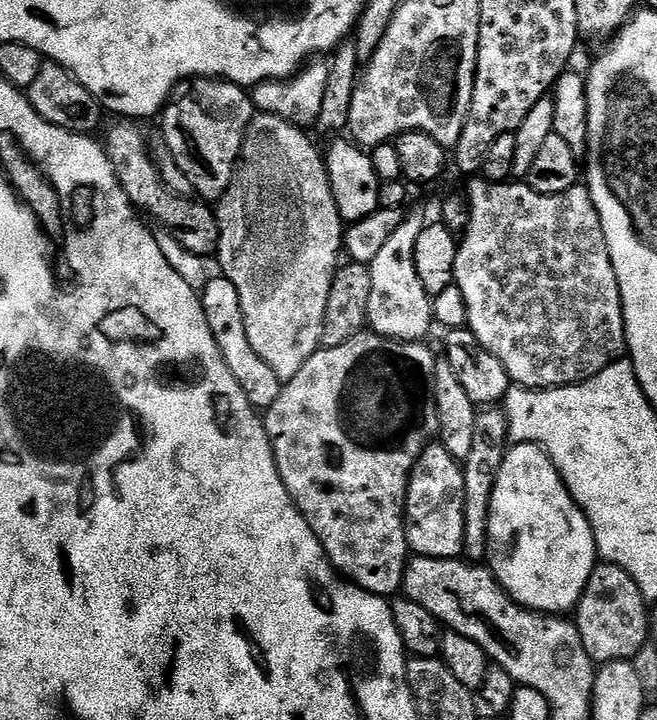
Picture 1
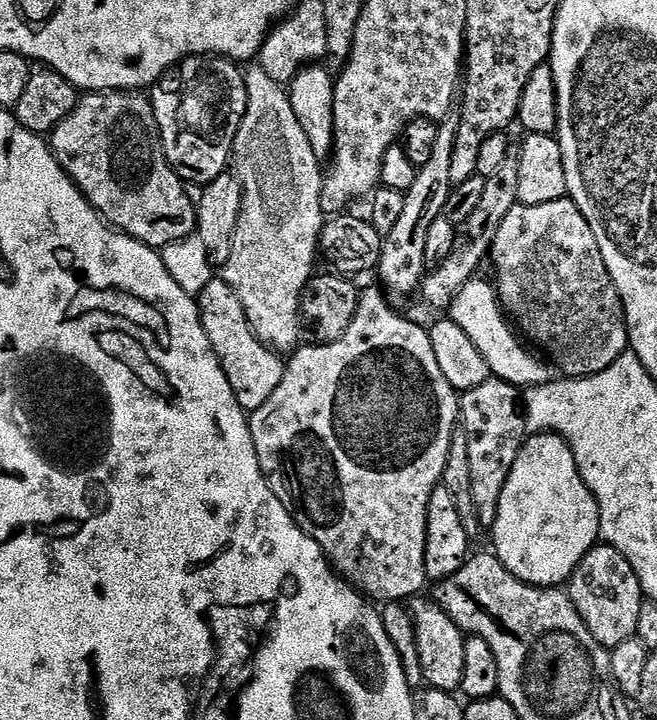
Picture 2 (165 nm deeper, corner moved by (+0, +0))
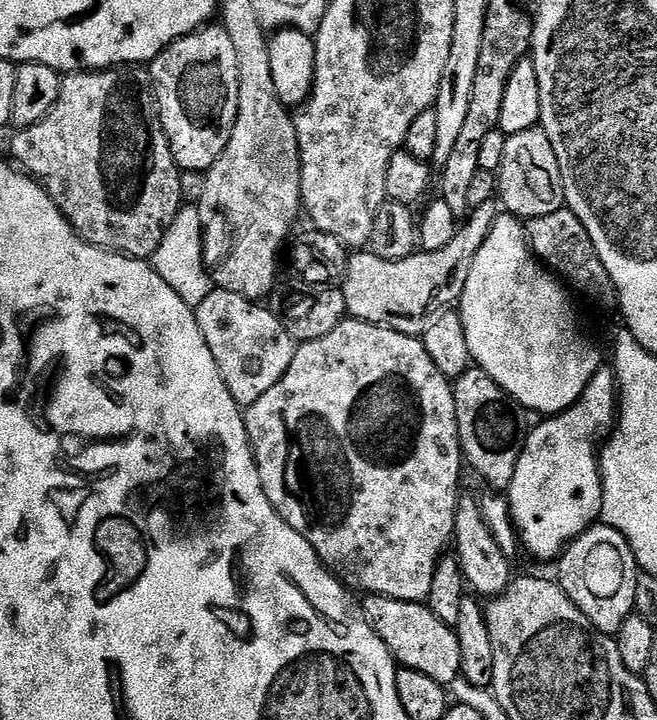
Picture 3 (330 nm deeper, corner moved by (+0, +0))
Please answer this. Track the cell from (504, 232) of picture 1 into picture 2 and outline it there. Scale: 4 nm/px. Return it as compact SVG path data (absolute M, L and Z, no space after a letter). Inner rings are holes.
M564 197L538 206L517 202L514 209L506 214L506 218L502 218L498 234L494 234L490 268L491 264L496 271L496 294L507 319L538 347L545 348L549 356L547 359L557 369L560 367L565 377L579 378L598 374L609 368L623 352L629 351L624 303L620 301L616 284L610 278L610 270L606 270L602 250L598 250L598 242L594 238L594 230L590 230L590 222L586 222L573 200Z

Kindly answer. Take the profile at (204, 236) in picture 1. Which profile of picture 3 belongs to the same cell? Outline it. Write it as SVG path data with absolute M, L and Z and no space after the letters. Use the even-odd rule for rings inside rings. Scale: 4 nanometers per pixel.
M117 66L103 70L81 70L65 75L62 79L62 90L58 94L58 102L54 102L54 110L29 128L21 128L12 140L11 159L33 180L37 180L50 194L50 198L58 206L58 210L68 220L68 224L77 236L94 246L104 248L108 252L120 252L123 256L134 256L138 260L148 260L158 250L167 228L174 222L181 210L183 194L180 181L181 170L174 162L164 127L160 121L160 112L156 108L156 96L152 92L151 75L140 66Z

